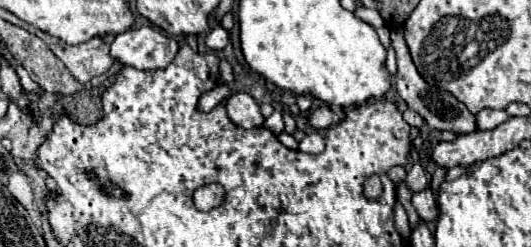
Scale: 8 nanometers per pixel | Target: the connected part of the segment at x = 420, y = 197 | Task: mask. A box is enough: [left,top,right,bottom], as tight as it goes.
[411,188,439,222]

